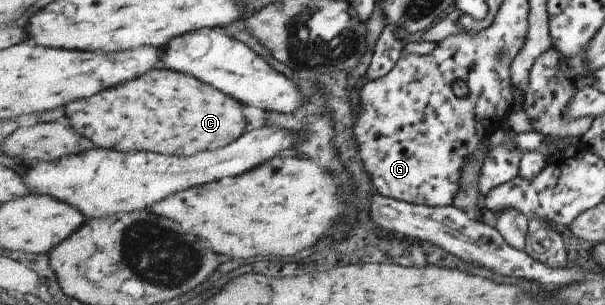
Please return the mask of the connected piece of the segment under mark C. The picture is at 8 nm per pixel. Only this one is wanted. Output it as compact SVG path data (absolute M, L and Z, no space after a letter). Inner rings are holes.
M151 70L147 74L143 74L141 78L135 78L131 82L125 82L123 86L115 86L115 88L107 88L91 98L83 98L83 100L75 100L71 104L64 106L66 115L69 119L69 126L79 133L82 137L88 138L93 142L96 147L103 147L106 149L123 150L123 152L141 152L141 150L149 150L149 152L163 152L163 154L197 154L197 152L203 152L203 150L215 150L215 148L223 148L225 144L231 144L239 140L241 136L248 131L248 118L244 110L241 110L241 101L238 99L233 100L228 94L223 94L221 90L215 90L210 84L201 82L195 76L189 74L181 74L181 72L173 72L173 70Z

